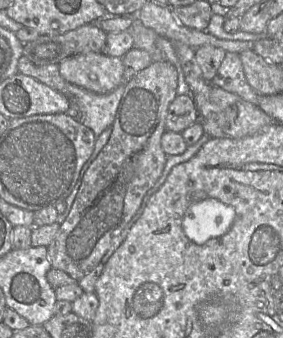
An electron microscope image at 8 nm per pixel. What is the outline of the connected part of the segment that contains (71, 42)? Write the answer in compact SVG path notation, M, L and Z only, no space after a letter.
M85 24L60 35L40 35L23 43L23 56L37 66L59 64L63 59L86 52L103 53L106 32Z

